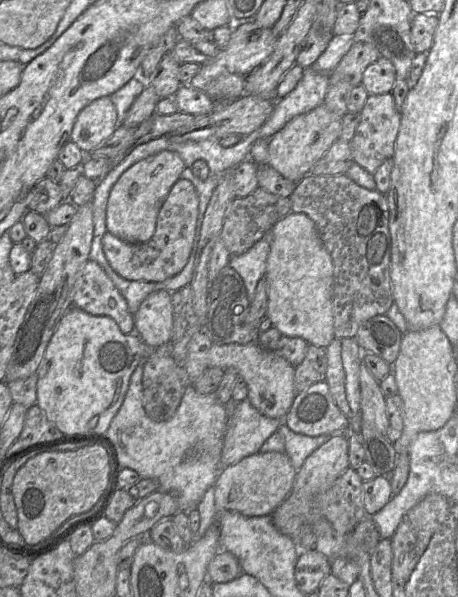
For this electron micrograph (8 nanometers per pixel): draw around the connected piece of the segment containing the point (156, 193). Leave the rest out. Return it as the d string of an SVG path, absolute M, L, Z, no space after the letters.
M163 150L128 168L112 187L106 208L106 229L128 243L149 241L156 227L159 210L171 188L186 168L174 151Z

